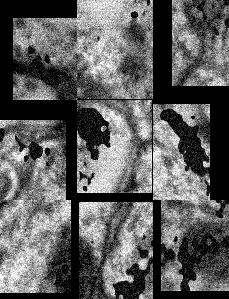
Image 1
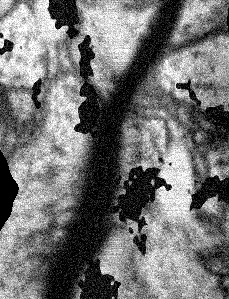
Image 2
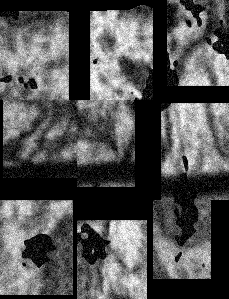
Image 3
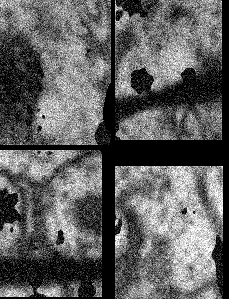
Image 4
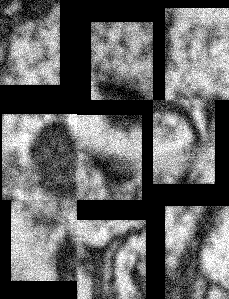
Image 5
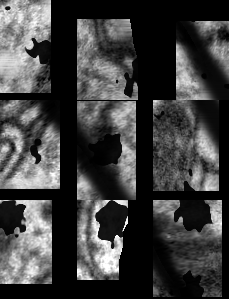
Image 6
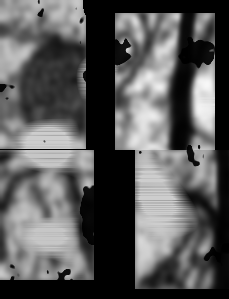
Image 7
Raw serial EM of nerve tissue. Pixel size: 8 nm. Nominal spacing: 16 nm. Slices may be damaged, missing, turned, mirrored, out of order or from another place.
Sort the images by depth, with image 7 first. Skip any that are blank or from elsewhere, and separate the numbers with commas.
7, 3, 4, 5, 6, 1, 2

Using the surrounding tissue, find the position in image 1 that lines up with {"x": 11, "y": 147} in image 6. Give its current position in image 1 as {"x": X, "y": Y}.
{"x": 7, "y": 181}

